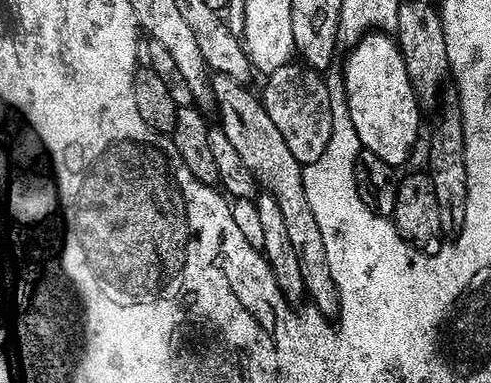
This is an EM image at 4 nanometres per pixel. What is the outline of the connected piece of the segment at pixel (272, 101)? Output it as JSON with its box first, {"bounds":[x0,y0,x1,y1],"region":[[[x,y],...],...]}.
{"bounds":[260,61,334,165],"region":[[[298,61],[280,65],[271,75],[265,76],[260,98],[268,117],[272,117],[276,129],[280,129],[292,157],[303,165],[315,163],[328,149],[328,137],[332,137],[334,128],[334,104],[330,98],[327,80],[315,71]]]}

